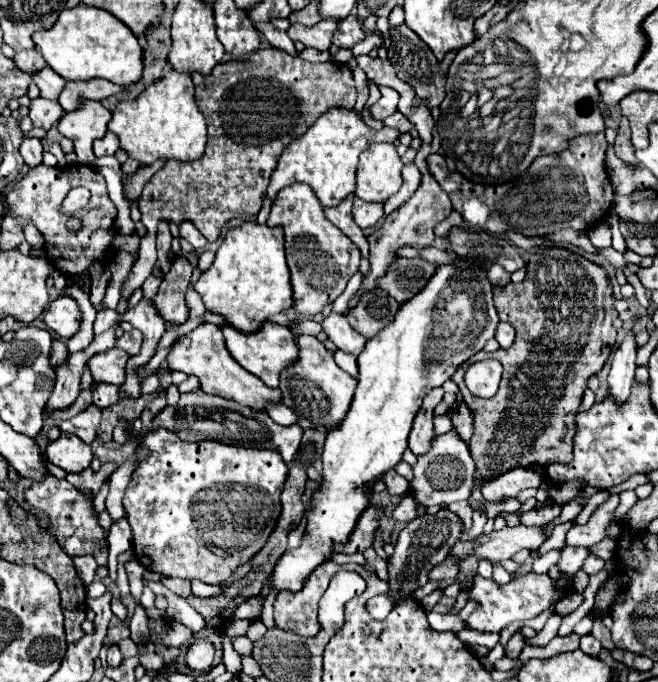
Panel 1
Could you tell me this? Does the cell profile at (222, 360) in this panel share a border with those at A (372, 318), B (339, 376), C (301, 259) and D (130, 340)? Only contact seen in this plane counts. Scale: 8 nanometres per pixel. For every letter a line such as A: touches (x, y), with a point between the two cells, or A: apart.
A: apart
B: touches (280, 394)
C: apart
D: apart

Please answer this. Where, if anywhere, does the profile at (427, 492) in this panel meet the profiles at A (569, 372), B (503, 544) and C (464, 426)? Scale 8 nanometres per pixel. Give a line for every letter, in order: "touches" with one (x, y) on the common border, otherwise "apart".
A: touches (474, 466)
B: apart
C: touches (460, 436)

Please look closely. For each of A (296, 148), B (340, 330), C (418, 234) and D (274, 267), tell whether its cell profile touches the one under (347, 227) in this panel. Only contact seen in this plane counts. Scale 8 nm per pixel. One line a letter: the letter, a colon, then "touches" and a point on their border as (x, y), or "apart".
A: touches (339, 203)
B: apart
C: touches (368, 246)
D: apart

